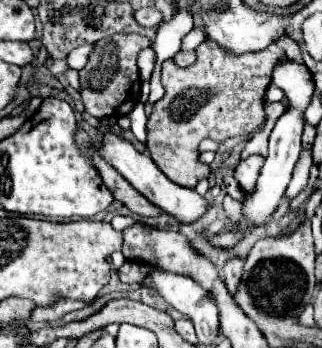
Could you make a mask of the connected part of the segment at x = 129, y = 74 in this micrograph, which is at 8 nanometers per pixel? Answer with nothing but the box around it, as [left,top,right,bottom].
[78,35,150,119]

